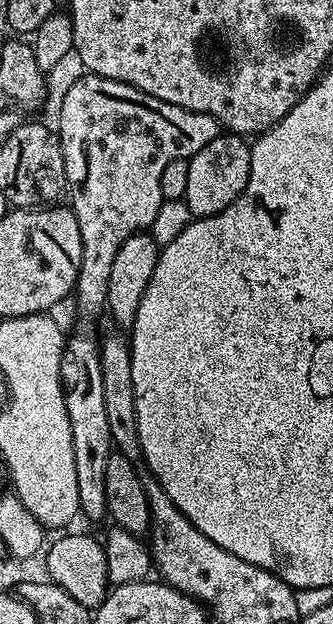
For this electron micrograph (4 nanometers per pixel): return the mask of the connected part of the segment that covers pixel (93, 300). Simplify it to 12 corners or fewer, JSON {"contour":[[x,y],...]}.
{"contour":[[84,73],[60,103],[82,232],[60,380],[80,515],[114,454],[102,401],[110,268],[165,201],[162,171],[222,133]]}

